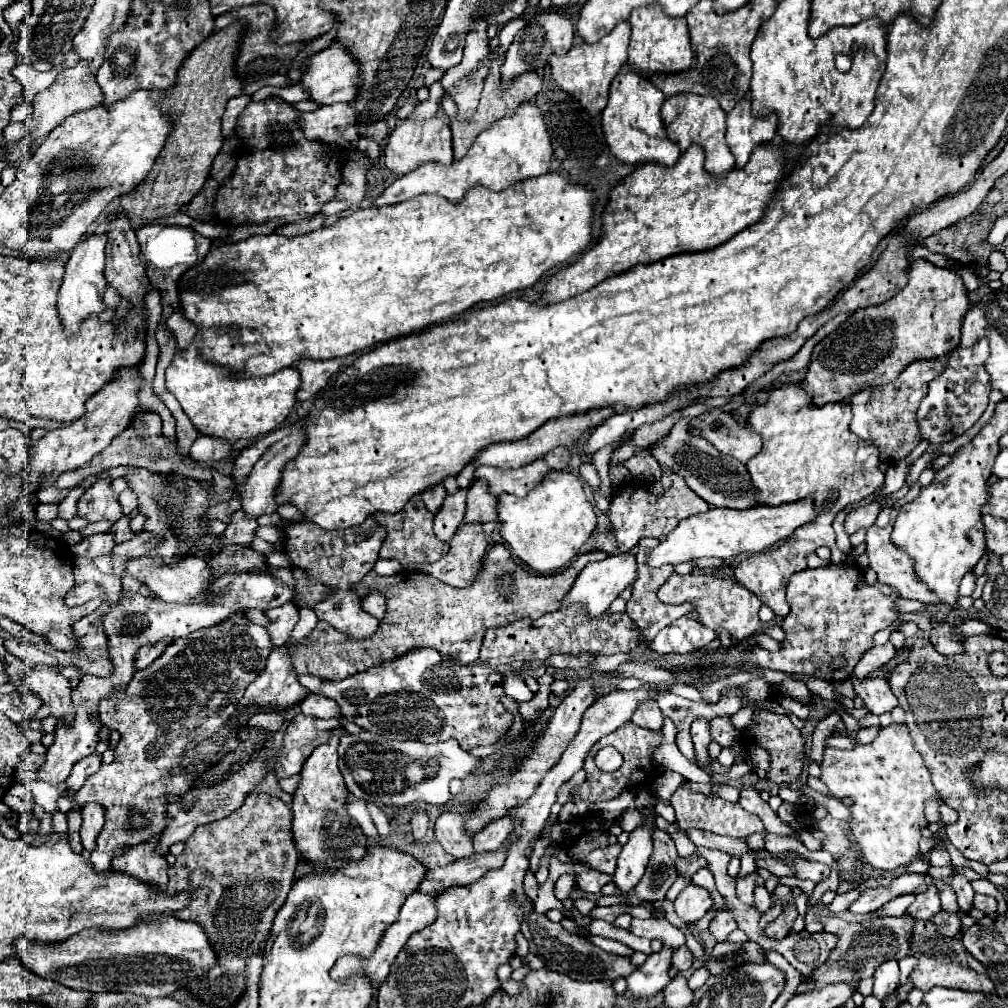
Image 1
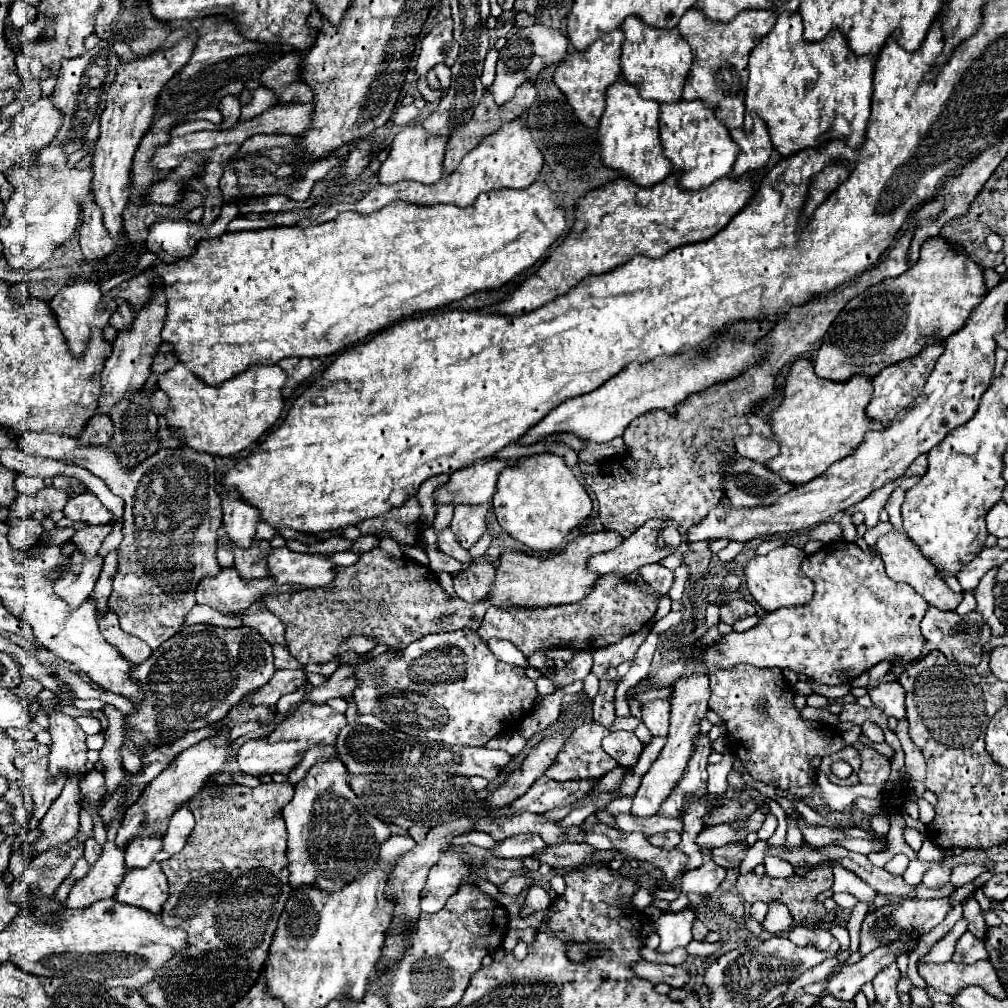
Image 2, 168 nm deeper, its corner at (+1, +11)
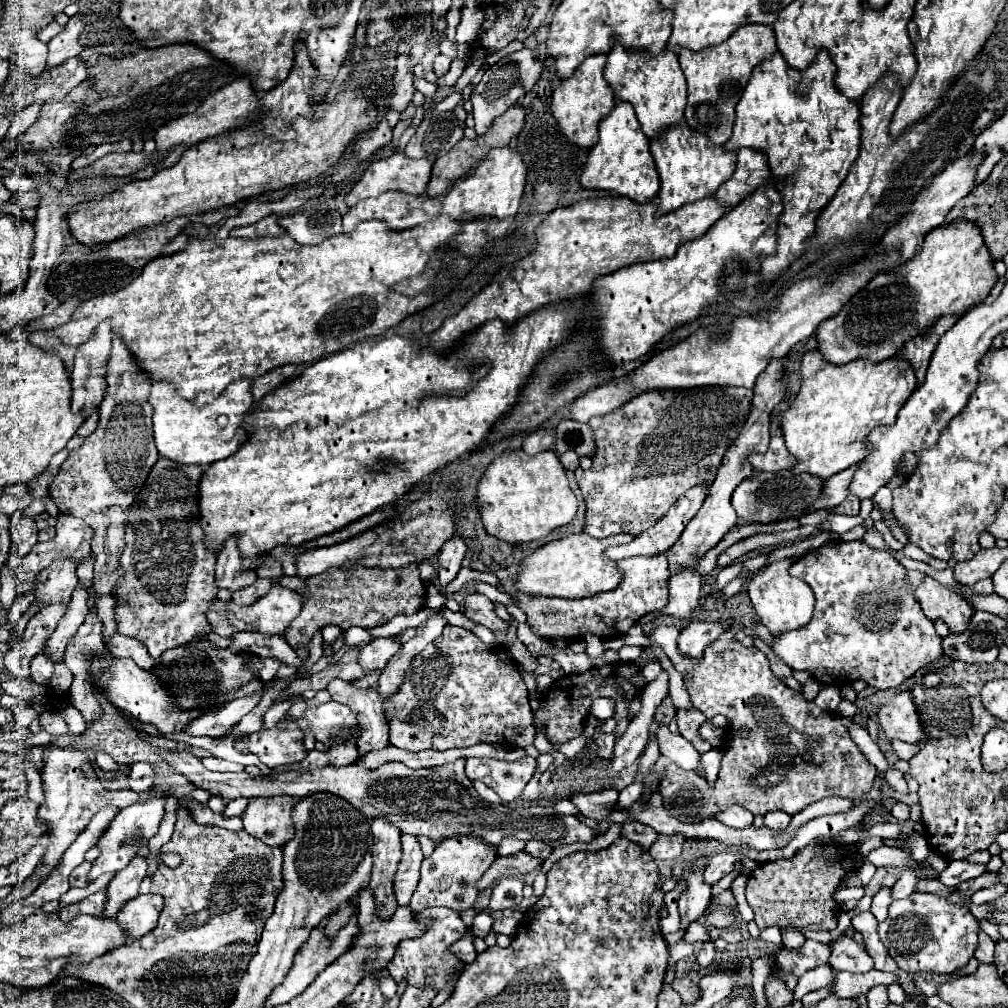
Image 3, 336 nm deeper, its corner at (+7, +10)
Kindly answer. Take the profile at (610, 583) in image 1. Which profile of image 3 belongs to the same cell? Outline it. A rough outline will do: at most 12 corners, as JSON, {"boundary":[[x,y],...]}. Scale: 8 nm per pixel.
{"boundary":[[693,486],[653,528],[629,544],[611,546],[607,558],[667,552],[697,514],[707,488]]}

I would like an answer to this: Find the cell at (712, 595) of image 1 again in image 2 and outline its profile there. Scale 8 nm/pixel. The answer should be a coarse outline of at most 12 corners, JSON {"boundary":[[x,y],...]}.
{"boundary":[[661,563],[639,569],[645,579],[661,595],[673,585],[673,569]]}

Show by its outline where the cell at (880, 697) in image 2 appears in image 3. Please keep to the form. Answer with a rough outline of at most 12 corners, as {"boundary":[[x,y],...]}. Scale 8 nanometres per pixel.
{"boundary":[[909,692],[895,694],[879,712],[889,740],[925,742]]}

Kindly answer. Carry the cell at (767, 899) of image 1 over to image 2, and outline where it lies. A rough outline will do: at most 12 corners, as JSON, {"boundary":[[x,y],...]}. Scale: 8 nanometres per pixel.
{"boundary":[[769,901],[763,929],[781,935],[793,927],[787,905]]}

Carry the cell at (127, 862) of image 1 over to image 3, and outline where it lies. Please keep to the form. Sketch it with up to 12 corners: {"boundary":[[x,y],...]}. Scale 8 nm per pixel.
{"boundary":[[145,894],[117,914],[131,940],[157,926],[163,898]]}

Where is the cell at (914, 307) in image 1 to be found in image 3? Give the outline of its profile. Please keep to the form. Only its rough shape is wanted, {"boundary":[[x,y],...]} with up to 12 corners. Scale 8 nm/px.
{"boundary":[[943,224],[819,324],[831,364],[893,358],[999,278],[977,224]]}

